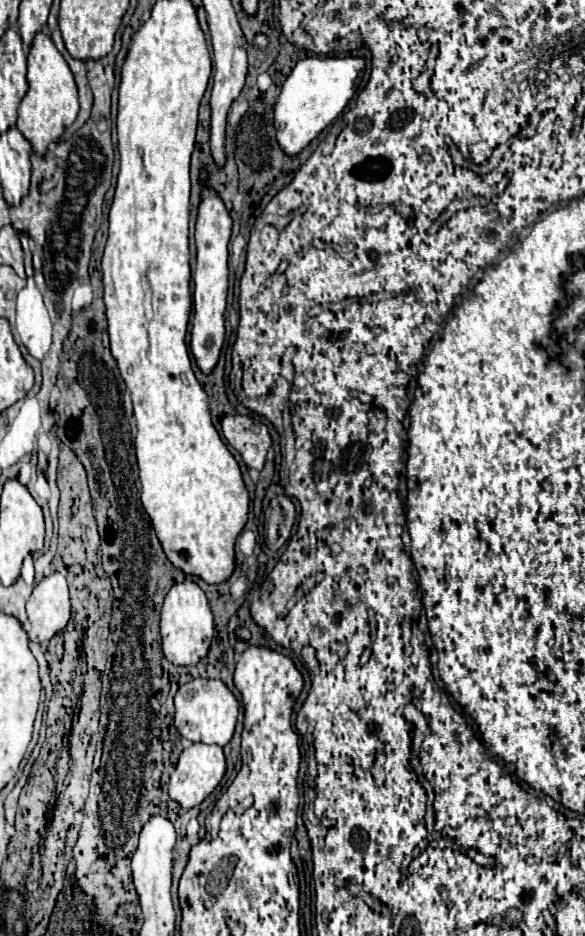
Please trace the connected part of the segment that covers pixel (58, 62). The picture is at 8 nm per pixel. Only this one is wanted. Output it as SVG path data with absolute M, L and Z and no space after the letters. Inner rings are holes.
M44 32L34 38L28 54L28 84L30 88L20 104L16 128L24 134L38 156L46 156L50 142L58 140L78 116L78 90L66 60L56 50L50 36Z

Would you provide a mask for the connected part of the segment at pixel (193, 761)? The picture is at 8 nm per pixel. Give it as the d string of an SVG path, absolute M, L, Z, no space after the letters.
M192 744L184 748L176 770L170 774L168 794L172 800L176 800L182 808L194 808L220 784L222 776L226 774L226 758L220 746L208 746L208 744Z

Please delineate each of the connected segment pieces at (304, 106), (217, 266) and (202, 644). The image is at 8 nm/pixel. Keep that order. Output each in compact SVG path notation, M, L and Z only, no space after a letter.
M308 56L294 66L282 84L274 108L276 140L286 154L294 156L304 150L346 108L356 92L356 80L364 66L366 60L362 56Z
M204 190L202 196L204 198L196 222L198 262L194 272L194 322L190 334L192 336L190 350L202 374L210 374L220 360L220 350L226 338L224 312L226 312L226 292L228 292L228 242L230 242L232 218L228 216L224 202L216 196L214 190Z
M180 582L170 588L160 612L160 634L164 656L176 666L194 666L208 656L214 636L214 618L206 594L194 582Z

